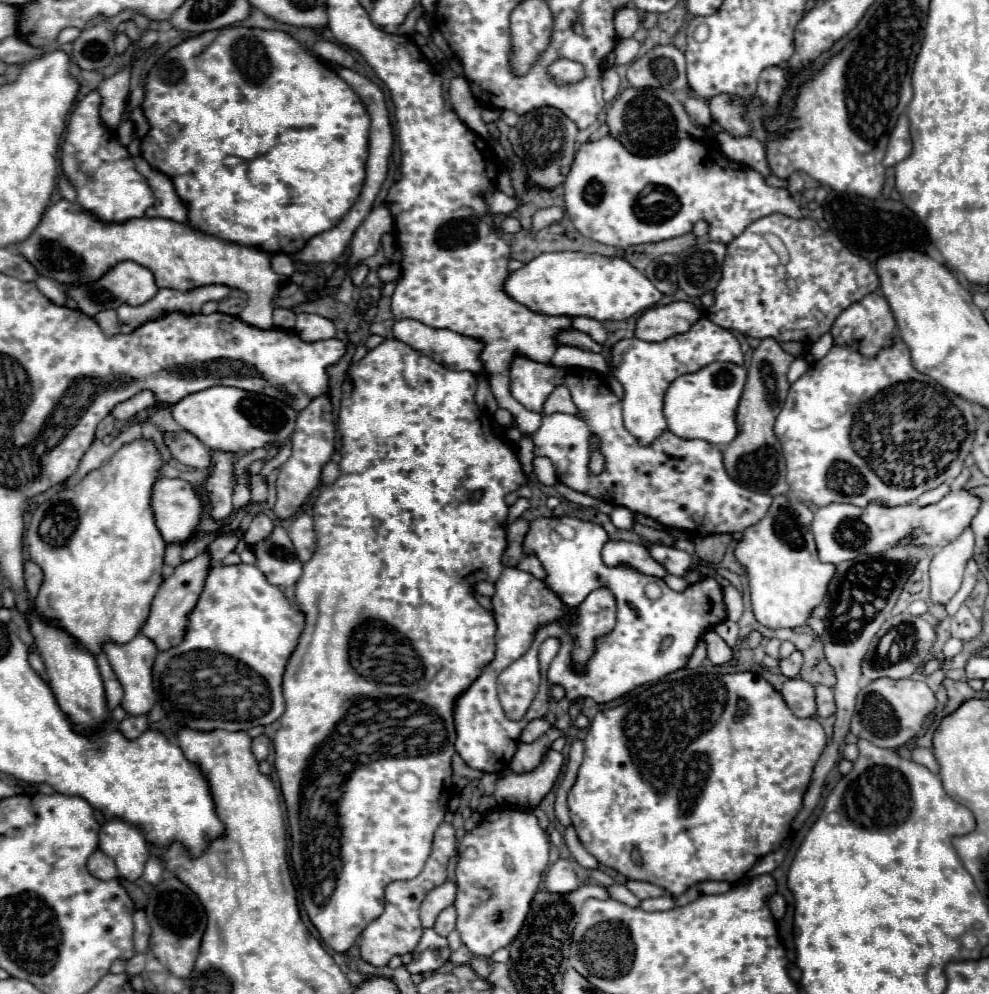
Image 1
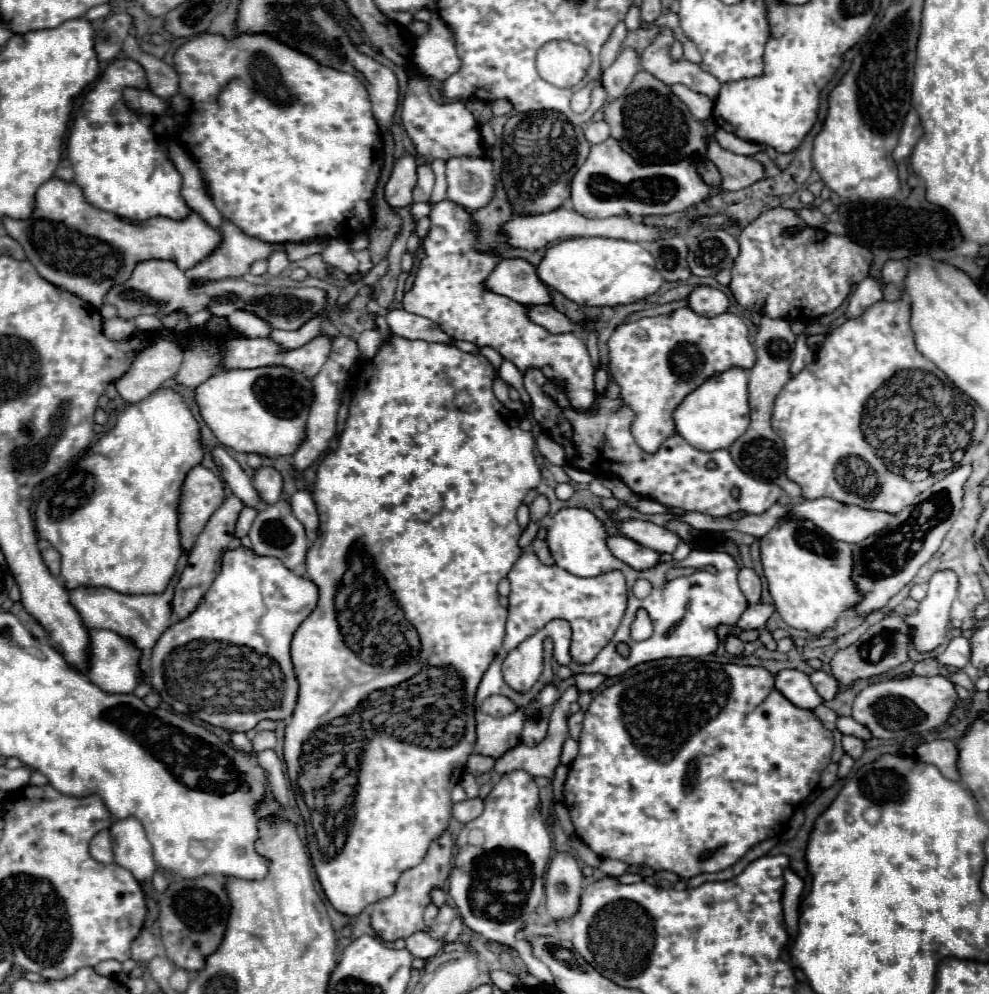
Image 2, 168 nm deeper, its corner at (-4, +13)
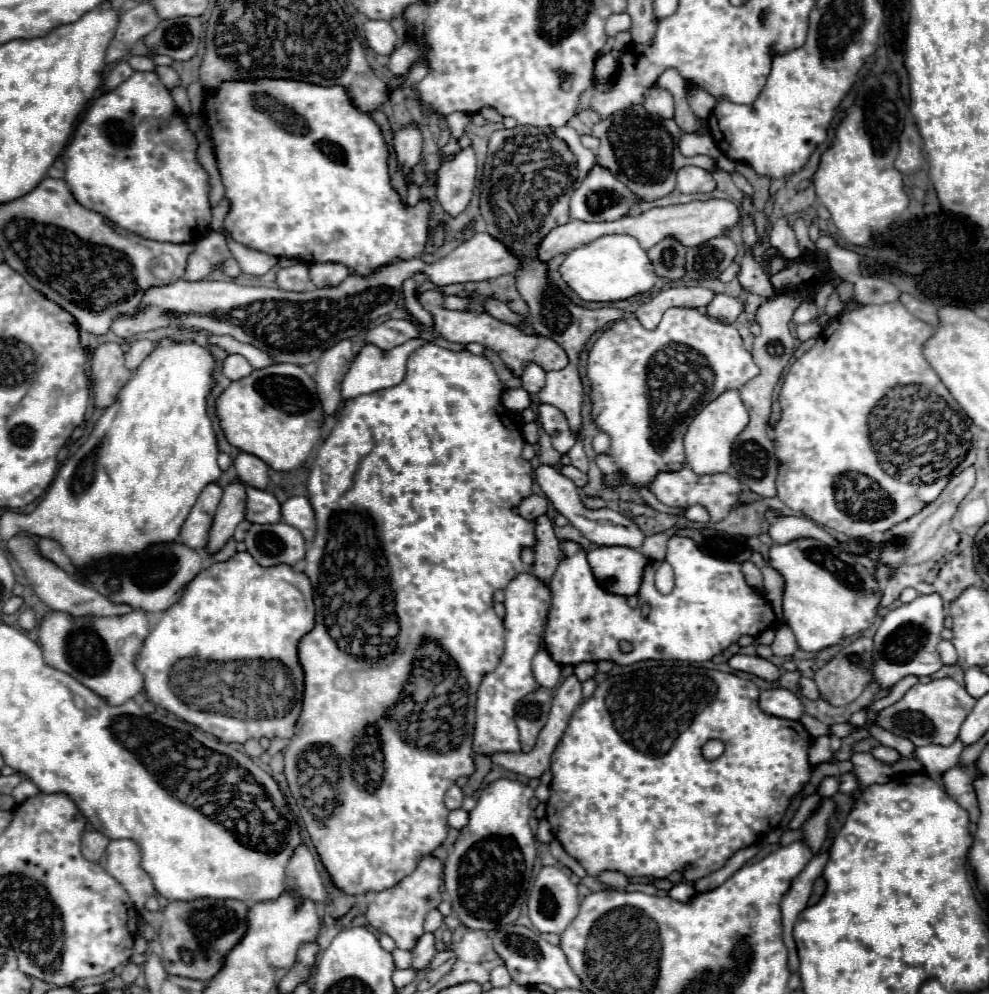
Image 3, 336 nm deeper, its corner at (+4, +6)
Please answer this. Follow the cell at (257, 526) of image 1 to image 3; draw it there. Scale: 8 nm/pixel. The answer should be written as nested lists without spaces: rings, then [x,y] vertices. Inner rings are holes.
[[[239,452],[237,458],[235,458],[235,468],[237,468],[237,474],[243,482],[249,482],[249,486],[261,486],[263,490],[267,488],[267,482],[269,482],[269,468],[267,464],[253,456],[253,454],[247,454],[247,452]]]

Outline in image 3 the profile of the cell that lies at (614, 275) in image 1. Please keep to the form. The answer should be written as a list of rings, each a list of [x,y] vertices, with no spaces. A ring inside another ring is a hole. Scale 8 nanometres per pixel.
[[[603,236],[581,250],[567,254],[567,260],[561,266],[563,280],[587,302],[611,302],[625,300],[635,294],[647,292],[653,288],[657,274],[647,256],[647,250],[639,246],[633,236]]]

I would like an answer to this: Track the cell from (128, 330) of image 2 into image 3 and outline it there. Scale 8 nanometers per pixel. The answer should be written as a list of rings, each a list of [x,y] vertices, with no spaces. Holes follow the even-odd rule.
[[[105,342],[95,348],[91,358],[91,376],[95,408],[109,408],[121,386],[125,386],[125,382],[131,378],[131,370],[125,368],[123,350],[117,342]]]

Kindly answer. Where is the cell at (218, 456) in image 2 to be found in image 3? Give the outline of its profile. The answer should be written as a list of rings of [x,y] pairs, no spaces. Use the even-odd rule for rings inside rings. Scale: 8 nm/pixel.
[[[249,486],[247,520],[253,524],[277,524],[281,522],[281,504],[269,490]]]

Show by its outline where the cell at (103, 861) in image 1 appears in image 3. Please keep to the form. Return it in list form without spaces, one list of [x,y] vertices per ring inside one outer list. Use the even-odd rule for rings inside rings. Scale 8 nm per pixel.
[[[85,830],[81,842],[83,842],[85,858],[89,858],[91,862],[99,862],[99,858],[103,856],[103,852],[105,852],[105,848],[109,844],[109,838],[105,838],[105,834],[101,834],[101,832]]]

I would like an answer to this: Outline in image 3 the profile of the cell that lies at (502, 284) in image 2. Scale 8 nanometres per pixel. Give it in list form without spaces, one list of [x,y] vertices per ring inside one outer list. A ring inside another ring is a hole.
[[[445,296],[441,306],[447,310],[465,310],[465,306],[469,304],[469,298],[459,298],[459,296]]]

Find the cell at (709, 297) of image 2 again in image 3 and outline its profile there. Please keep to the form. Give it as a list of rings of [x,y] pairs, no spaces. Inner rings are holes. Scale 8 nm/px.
[[[717,294],[709,306],[707,306],[707,314],[721,320],[721,322],[733,322],[739,318],[739,314],[745,310],[745,302],[727,294]]]

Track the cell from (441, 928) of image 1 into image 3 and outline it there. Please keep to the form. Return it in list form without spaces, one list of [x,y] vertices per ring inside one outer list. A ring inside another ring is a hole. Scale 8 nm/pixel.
[[[425,932],[425,934],[419,938],[417,946],[415,946],[411,952],[413,952],[411,970],[415,970],[415,972],[425,972],[425,970],[429,970],[429,964],[431,964],[431,960],[433,960],[435,952],[437,952],[437,948],[435,948],[435,936],[433,936],[431,932]]]

